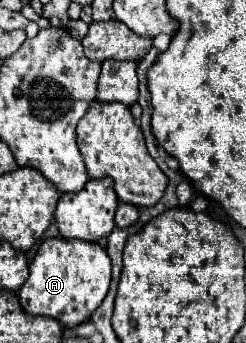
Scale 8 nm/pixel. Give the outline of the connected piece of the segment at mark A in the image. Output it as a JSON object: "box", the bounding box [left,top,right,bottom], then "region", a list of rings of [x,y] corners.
{"box":[18,237,110,327],"region":[[[62,237],[42,241],[30,263],[30,277],[18,291],[20,305],[30,315],[54,317],[66,327],[76,327],[90,319],[110,287],[108,253],[92,241],[68,241]]]}

